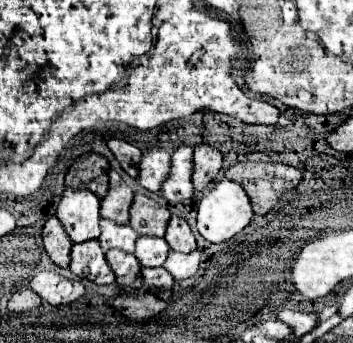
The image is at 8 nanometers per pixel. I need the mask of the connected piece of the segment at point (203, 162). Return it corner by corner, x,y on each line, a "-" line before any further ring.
200,144
194,148
194,174
192,174
192,184
194,190
200,192
204,190
218,174
218,170
222,168
222,154
220,150
208,146
208,144

